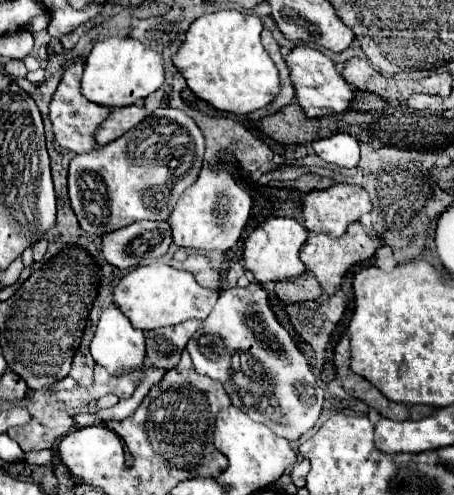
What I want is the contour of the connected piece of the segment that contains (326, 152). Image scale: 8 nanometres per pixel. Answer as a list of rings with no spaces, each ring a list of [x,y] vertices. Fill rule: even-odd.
[[[333,134],[331,138],[313,142],[315,154],[329,162],[343,168],[353,168],[359,162],[359,142],[349,134]]]

